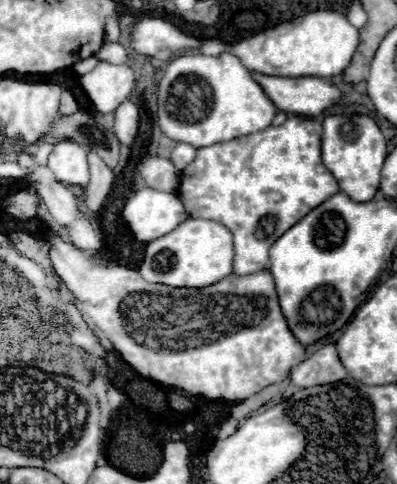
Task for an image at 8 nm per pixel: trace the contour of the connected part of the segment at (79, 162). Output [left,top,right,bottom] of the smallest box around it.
[48,141,90,187]

